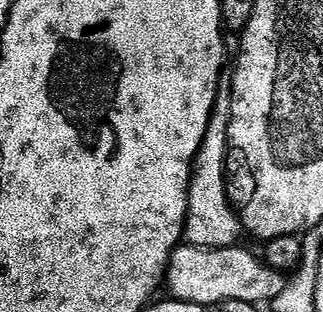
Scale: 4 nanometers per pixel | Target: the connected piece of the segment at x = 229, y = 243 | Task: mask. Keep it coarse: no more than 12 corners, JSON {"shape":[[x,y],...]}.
{"shape":[[215,100],[195,156],[186,244],[229,249],[241,234],[227,194],[231,102]]}

